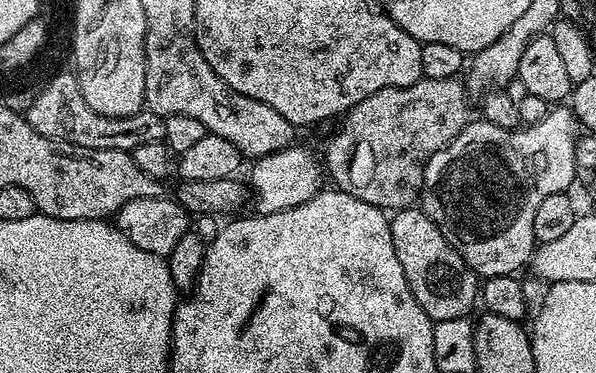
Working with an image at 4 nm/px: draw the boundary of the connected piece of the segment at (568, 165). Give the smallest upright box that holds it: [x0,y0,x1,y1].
[419,106,579,278]

